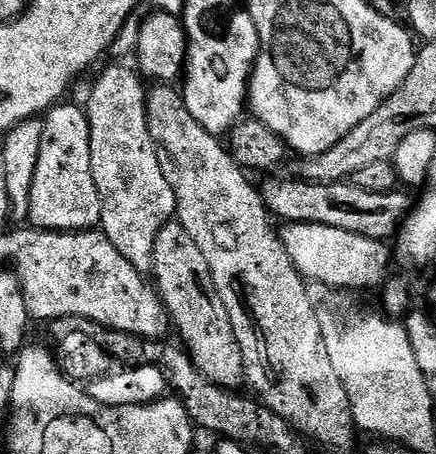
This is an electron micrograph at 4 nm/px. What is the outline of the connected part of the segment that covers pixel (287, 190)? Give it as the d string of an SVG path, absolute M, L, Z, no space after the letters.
M291 178L270 184L264 190L263 202L267 210L273 216L278 215L283 222L332 225L336 229L348 229L348 233L379 241L389 240L389 235L395 234L396 228L412 206L412 199L401 189L388 193L368 193L368 189L360 189L350 181L303 183L300 179Z

